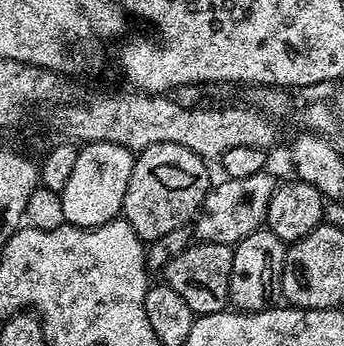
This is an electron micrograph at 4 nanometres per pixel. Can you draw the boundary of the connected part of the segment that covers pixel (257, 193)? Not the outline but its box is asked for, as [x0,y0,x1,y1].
[193,170,277,245]

